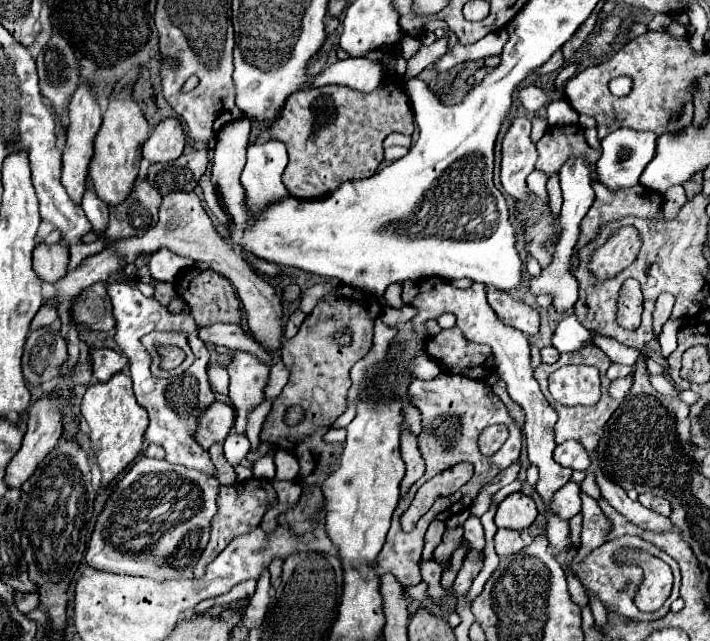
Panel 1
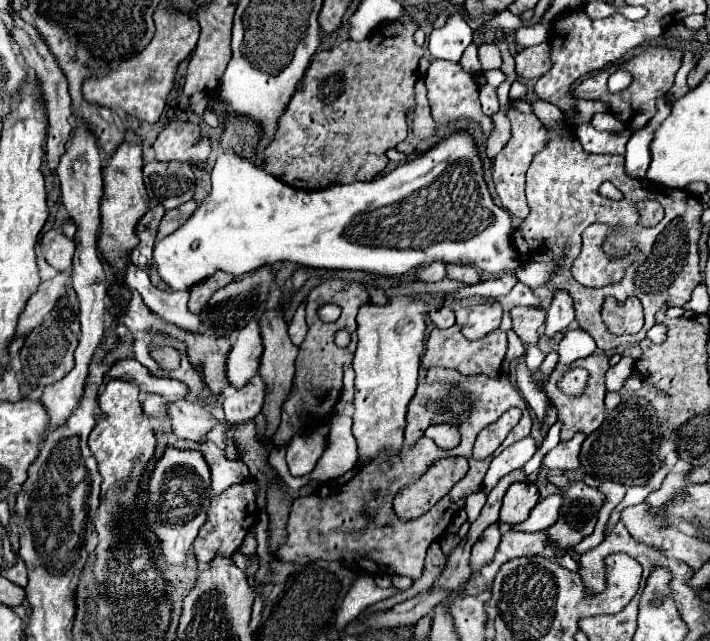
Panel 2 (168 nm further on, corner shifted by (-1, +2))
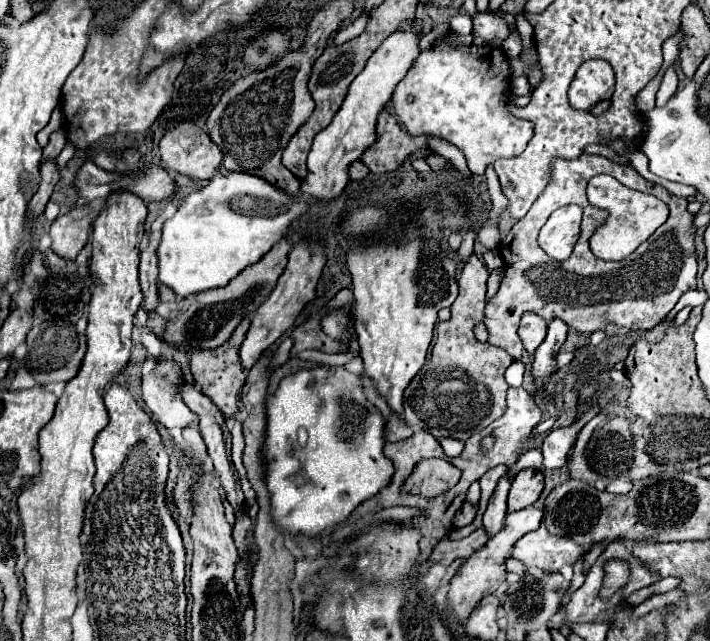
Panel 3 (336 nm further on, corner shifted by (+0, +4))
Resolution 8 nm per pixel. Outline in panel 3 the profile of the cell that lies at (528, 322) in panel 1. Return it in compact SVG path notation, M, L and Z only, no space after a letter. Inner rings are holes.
M524 313L524 315L522 315L518 335L520 335L522 343L524 343L524 349L526 349L530 355L532 355L532 353L538 349L538 345L544 341L546 329L548 329L548 323L546 323L542 317L538 317L538 315L534 315L534 313Z

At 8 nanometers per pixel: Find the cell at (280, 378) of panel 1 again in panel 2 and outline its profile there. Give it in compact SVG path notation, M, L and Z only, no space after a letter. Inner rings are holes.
M259 375L253 377L253 381L245 387L235 391L231 397L223 401L223 411L225 411L225 421L229 425L239 425L247 423L253 419L257 413L261 413L265 401L265 385Z

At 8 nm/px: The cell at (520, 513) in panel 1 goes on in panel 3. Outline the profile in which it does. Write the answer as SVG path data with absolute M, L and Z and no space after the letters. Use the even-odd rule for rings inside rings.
M524 469L520 471L510 487L508 495L508 513L520 511L524 507L530 507L538 501L540 493L544 489L544 473L538 469Z

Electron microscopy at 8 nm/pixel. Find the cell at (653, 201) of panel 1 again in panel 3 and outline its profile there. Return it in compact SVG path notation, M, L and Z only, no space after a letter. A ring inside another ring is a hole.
M596 175L588 183L588 201L598 209L608 211L607 221L600 225L590 237L592 253L604 261L620 261L628 257L640 243L644 243L667 220L669 215L669 209L664 201L660 201L653 195L632 191L620 185L610 175Z

